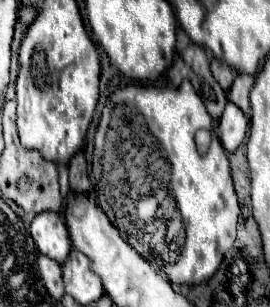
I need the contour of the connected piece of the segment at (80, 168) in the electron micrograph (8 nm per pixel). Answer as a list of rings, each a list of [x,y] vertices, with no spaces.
[[[78,152],[70,162],[70,188],[74,192],[82,192],[86,194],[88,192],[88,186],[90,186],[90,178],[88,178],[88,164],[86,164],[86,158],[82,152]]]

